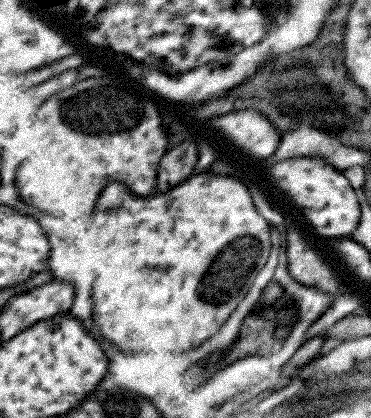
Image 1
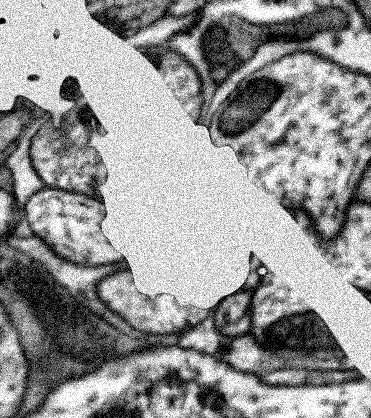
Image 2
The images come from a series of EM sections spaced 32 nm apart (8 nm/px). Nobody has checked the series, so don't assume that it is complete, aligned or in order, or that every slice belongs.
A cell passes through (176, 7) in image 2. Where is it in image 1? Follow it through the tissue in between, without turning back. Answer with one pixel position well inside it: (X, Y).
(299, 357)

